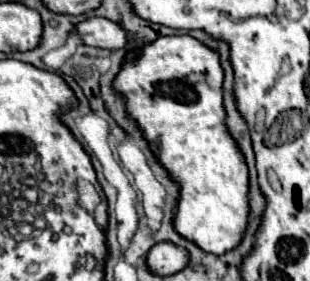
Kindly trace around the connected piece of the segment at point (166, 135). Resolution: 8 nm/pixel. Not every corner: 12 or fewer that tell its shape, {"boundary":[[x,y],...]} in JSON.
{"boundary":[[165,36],[115,88],[181,184],[175,230],[237,248],[249,170],[219,52]]}

